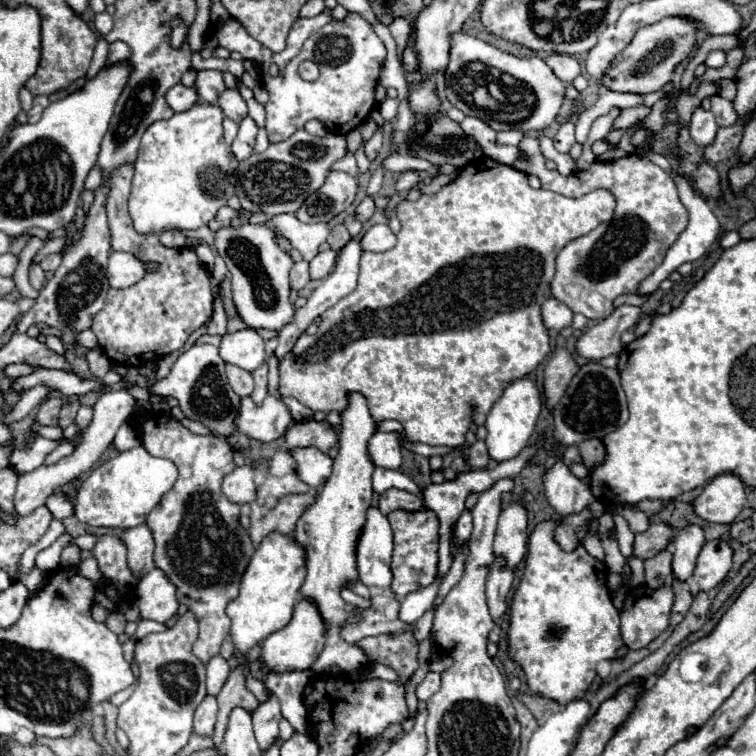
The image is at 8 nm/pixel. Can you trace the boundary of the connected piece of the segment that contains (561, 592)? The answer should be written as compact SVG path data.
M544 520L532 530L532 542L528 540L524 574L510 604L508 656L512 662L522 666L528 688L534 694L566 706L574 700L584 698L596 678L596 664L600 660L612 660L616 652L624 646L624 642L620 636L620 614L614 608L610 590L606 586L608 566L598 558L590 556L582 542L576 546L576 550L564 552L554 540L554 528L554 520Z

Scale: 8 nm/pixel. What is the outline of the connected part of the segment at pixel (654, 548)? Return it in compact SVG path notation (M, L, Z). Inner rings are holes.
M656 522L650 524L648 530L636 534L636 542L634 542L634 556L646 560L656 556L656 552L664 550L670 542L674 540L674 528L666 522Z

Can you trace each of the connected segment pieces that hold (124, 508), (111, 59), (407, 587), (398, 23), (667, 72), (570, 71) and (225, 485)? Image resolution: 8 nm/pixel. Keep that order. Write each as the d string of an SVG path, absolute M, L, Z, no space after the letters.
M144 446L120 452L88 474L78 492L76 518L84 524L106 528L134 528L144 524L162 494L172 488L176 476L178 470L172 460L156 458Z
M112 42L110 44L110 54L108 54L108 64L128 60L130 58L130 48L124 42Z
M394 510L388 514L388 522L394 530L394 554L392 554L392 592L398 600L408 596L410 592L422 590L436 578L438 566L438 530L440 520L432 510Z
M394 18L394 22L388 26L388 30L392 32L392 38L396 40L396 44L402 48L404 44L406 44L406 40L408 40L408 34L410 34L410 24L408 24L408 20L404 20L404 18Z
M668 16L656 24L640 28L634 40L626 46L626 50L620 56L616 56L616 60L604 74L602 84L608 90L616 90L616 92L650 94L654 90L660 90L666 82L672 80L676 66L696 50L698 28L700 24L696 20L684 16Z
M550 54L546 58L546 64L552 68L552 72L562 80L562 82L572 82L578 74L582 74L582 68L576 58L568 54Z
M240 466L230 472L222 482L222 492L230 502L252 502L256 498L254 470L250 466Z

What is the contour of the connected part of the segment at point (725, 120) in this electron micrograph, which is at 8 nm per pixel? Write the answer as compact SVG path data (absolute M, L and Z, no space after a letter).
M718 94L710 96L710 100L712 100L712 114L716 116L718 126L732 126L732 124L736 124L738 116L736 116L730 100L726 100L726 98L718 96Z

